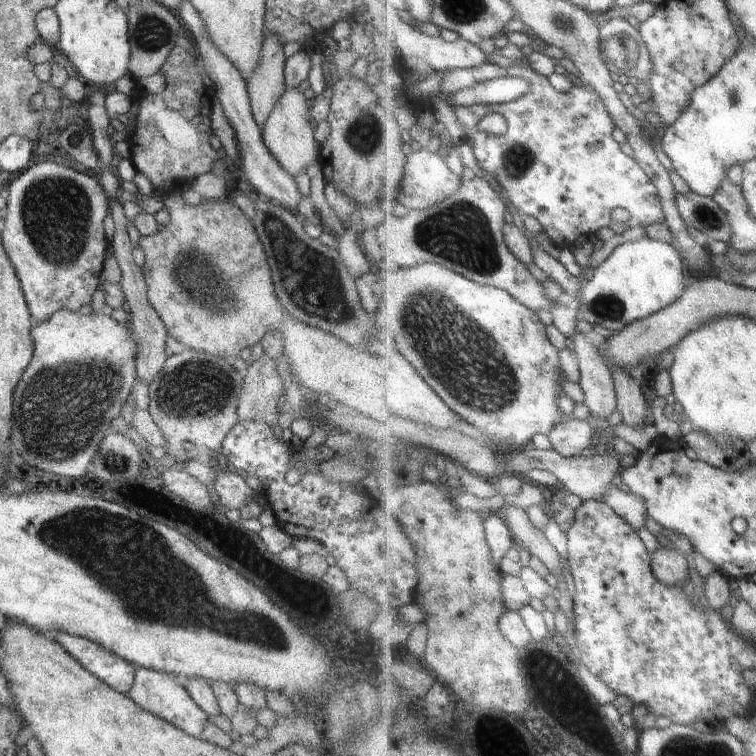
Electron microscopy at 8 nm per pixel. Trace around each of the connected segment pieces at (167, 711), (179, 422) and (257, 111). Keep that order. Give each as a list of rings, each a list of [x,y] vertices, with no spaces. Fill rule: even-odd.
[[[144,667],[138,668],[135,671],[132,688],[127,696],[154,716],[159,716],[190,736],[201,739],[209,716],[194,702],[185,687],[176,684],[173,678],[174,676],[165,672],[145,669]]]
[[[186,349],[180,354],[168,356],[162,370],[148,385],[147,411],[167,441],[166,454],[174,456],[178,465],[196,457],[221,460],[222,441],[240,421],[237,404],[243,377],[234,370],[231,359],[204,351]]]
[[[275,35],[268,37],[255,71],[245,80],[251,113],[260,130],[285,91],[283,46]]]

